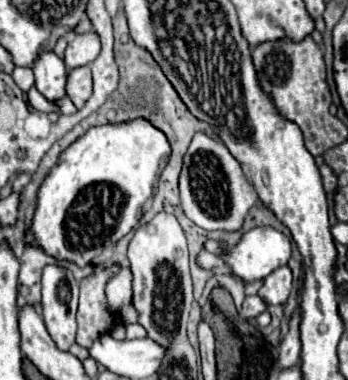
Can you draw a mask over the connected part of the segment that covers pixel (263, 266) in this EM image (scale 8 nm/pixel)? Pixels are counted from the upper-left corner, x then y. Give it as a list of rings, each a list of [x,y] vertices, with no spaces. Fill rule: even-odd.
[[[256,226],[242,234],[242,238],[226,248],[224,242],[220,242],[220,258],[230,268],[232,276],[242,280],[242,284],[250,284],[256,280],[264,280],[268,274],[272,274],[276,268],[288,264],[290,260],[290,240],[272,226]]]

